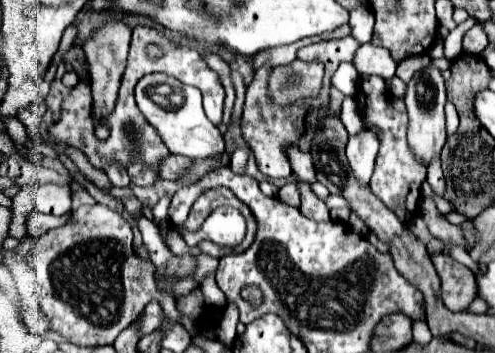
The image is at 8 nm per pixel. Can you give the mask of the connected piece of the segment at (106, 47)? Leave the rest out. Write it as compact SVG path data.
M107 25L103 29L99 29L85 45L85 53L89 59L89 67L91 67L91 90L93 97L93 114L97 121L97 129L95 135L99 139L107 139L109 137L109 129L105 125L105 117L115 106L117 93L121 83L121 75L125 71L125 59L127 59L127 51L129 51L129 41L131 41L131 29L125 25Z

